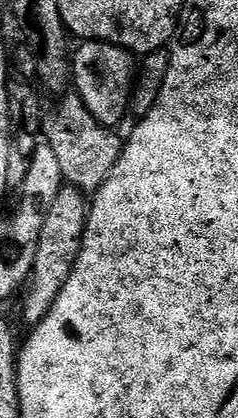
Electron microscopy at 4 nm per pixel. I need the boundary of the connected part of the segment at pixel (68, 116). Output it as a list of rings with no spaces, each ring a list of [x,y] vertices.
[[[65,92],[57,101],[60,102],[49,113],[47,110],[43,114],[43,140],[58,159],[58,167],[62,167],[65,182],[85,195],[95,195],[102,183],[106,183],[110,171],[114,171],[114,163],[118,163],[122,155],[124,142],[120,141],[115,128],[100,124],[79,93]]]

